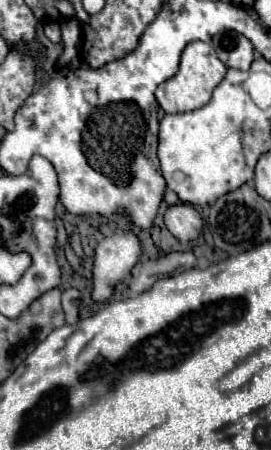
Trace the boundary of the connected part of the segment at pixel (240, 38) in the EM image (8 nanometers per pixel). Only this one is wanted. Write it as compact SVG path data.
M237 31L219 33L213 37L213 47L217 51L217 57L225 63L225 67L249 71L249 65L253 61L253 45L245 35Z

